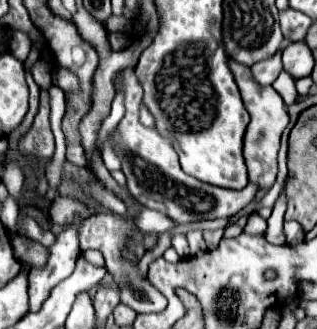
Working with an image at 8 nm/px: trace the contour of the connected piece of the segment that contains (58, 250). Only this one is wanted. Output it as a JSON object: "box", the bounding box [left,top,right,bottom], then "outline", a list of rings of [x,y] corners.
{"box":[29,219,81,313],"outline":[[[75,219],[69,229],[65,229],[61,235],[57,235],[57,243],[49,249],[49,261],[43,269],[31,269],[29,273],[29,309],[35,313],[41,309],[43,301],[49,297],[49,291],[59,283],[63,281],[65,277],[69,277],[75,269],[75,261],[77,261],[77,255],[79,255],[79,241],[77,241],[77,229],[75,225],[79,225],[81,219]]]}

